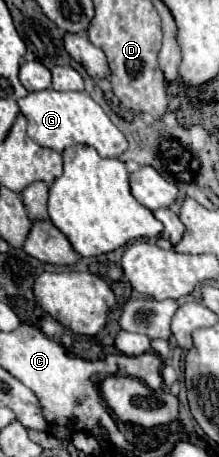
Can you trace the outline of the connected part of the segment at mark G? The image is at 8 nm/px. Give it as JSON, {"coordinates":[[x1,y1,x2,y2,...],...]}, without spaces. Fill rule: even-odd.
{"coordinates":[[54,89,32,91,24,99,20,99,18,105,28,121,26,129,28,137,42,147,62,153,66,147,82,143,94,147,100,157,120,157,128,147,126,137,108,119,102,107,84,91,68,91,68,93,60,93]]}

